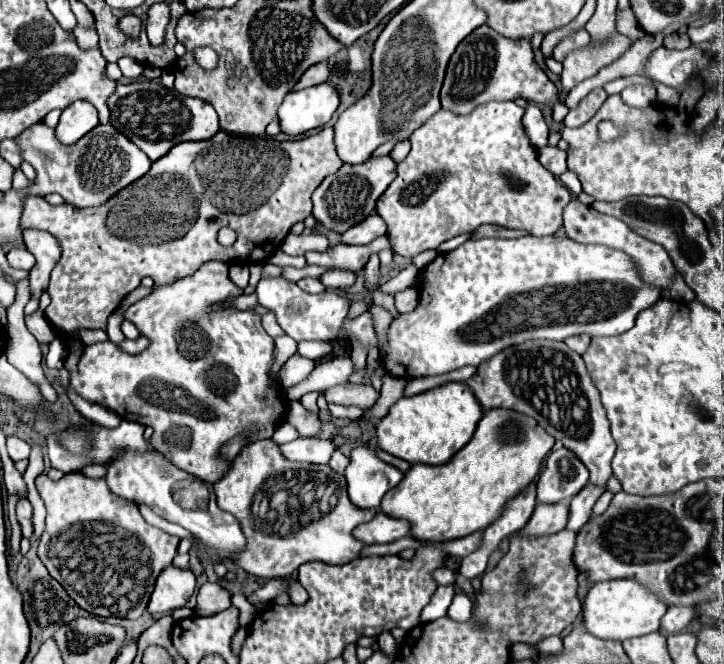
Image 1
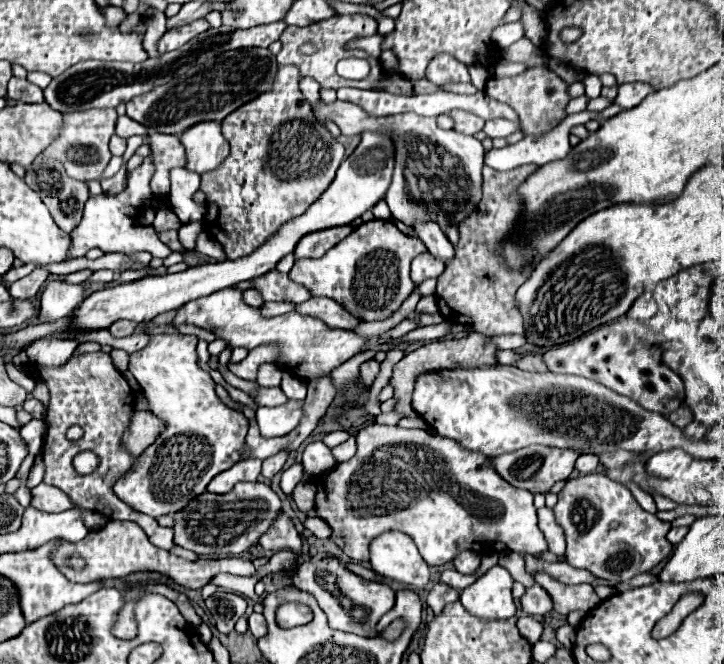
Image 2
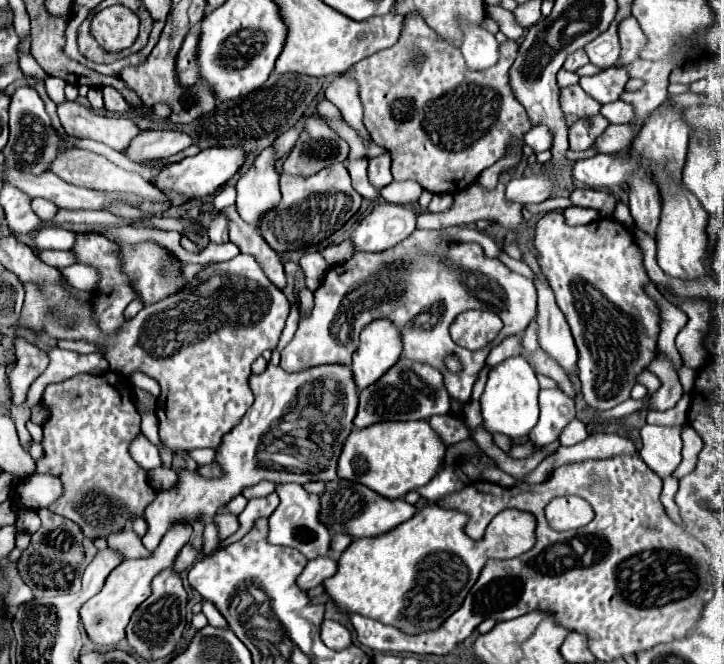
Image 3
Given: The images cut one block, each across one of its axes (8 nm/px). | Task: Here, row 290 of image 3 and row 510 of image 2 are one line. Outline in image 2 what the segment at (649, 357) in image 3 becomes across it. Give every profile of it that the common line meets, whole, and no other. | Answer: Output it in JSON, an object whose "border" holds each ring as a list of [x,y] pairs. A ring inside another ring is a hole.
{"border":[[[586,474],[568,480],[558,494],[554,516],[566,532],[566,562],[574,568],[590,570],[596,578],[608,580],[610,584],[628,582],[638,574],[650,572],[674,548],[674,544],[666,540],[672,528],[670,522],[662,522],[654,514],[642,510],[626,486],[604,474]]]}

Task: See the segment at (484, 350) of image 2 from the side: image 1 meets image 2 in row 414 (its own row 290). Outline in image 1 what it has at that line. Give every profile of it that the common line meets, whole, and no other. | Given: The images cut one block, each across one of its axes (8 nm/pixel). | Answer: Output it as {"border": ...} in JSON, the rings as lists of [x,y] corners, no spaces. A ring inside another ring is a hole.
{"border":[[[406,288],[402,292],[398,292],[396,296],[396,308],[406,314],[406,312],[412,312],[416,306],[418,306],[418,298],[420,298],[420,292],[416,288]]]}

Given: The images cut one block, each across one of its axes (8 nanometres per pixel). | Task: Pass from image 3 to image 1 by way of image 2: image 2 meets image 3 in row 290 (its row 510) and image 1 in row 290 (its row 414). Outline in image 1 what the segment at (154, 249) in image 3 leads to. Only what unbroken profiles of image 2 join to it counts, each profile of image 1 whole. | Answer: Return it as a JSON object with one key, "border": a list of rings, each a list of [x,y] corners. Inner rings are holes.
{"border":[[[218,260],[208,262],[208,264],[202,264],[202,266],[198,268],[198,272],[194,272],[192,276],[184,276],[184,278],[176,280],[176,282],[170,284],[170,286],[160,286],[160,288],[156,288],[150,296],[146,296],[146,298],[142,298],[140,302],[132,304],[132,306],[126,310],[126,314],[124,314],[126,320],[130,320],[132,324],[136,324],[136,328],[140,330],[142,336],[150,338],[148,348],[142,350],[140,354],[134,354],[134,356],[132,356],[132,354],[122,352],[118,346],[114,346],[114,343],[109,340],[98,342],[98,344],[92,344],[92,346],[86,346],[84,352],[82,352],[82,356],[80,356],[80,360],[78,360],[78,370],[76,370],[76,372],[70,372],[70,386],[72,386],[72,390],[74,390],[78,396],[82,396],[84,400],[92,402],[92,404],[100,404],[100,406],[104,406],[104,408],[110,408],[110,410],[116,412],[122,420],[132,420],[132,422],[140,422],[142,426],[150,426],[150,428],[154,430],[154,434],[152,434],[152,448],[154,448],[156,452],[160,452],[162,456],[166,456],[176,468],[182,468],[182,470],[190,472],[192,476],[196,476],[196,478],[200,478],[200,480],[204,480],[204,482],[210,482],[210,484],[216,482],[216,480],[220,480],[220,476],[222,476],[222,474],[228,470],[228,466],[230,466],[230,462],[218,458],[220,446],[222,446],[224,442],[228,442],[232,436],[240,434],[242,430],[252,430],[252,432],[254,432],[254,438],[252,438],[252,440],[272,438],[274,428],[278,426],[280,418],[284,418],[284,414],[286,414],[286,404],[284,404],[282,392],[274,386],[274,382],[270,380],[270,374],[266,374],[266,372],[270,370],[270,366],[272,366],[274,340],[272,340],[272,338],[266,334],[266,330],[262,328],[262,318],[260,318],[260,314],[256,314],[256,312],[238,312],[236,308],[212,310],[214,304],[232,300],[234,296],[240,296],[242,292],[244,292],[244,290],[238,288],[238,286],[234,286],[234,282],[230,280],[230,276],[228,276],[228,264],[218,262]]]}

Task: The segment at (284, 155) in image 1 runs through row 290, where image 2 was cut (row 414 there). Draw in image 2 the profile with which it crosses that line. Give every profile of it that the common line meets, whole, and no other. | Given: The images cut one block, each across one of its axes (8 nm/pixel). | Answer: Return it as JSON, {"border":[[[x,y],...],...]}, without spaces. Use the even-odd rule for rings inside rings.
{"border":[[[86,352],[86,354],[80,354],[72,360],[68,360],[60,368],[42,370],[36,366],[36,372],[34,372],[34,366],[30,364],[28,370],[30,370],[30,378],[44,380],[50,390],[50,406],[48,406],[50,426],[48,426],[48,434],[46,434],[44,448],[42,448],[44,482],[64,490],[70,496],[70,500],[80,508],[100,512],[110,520],[128,520],[140,524],[152,544],[156,544],[158,548],[170,550],[174,546],[172,528],[158,526],[154,518],[140,512],[132,512],[128,508],[128,504],[124,504],[122,500],[116,500],[116,496],[112,492],[112,484],[124,472],[128,472],[128,468],[134,462],[134,458],[120,446],[122,434],[128,428],[130,416],[134,412],[134,398],[132,398],[132,390],[130,390],[126,378],[112,364],[110,354]],[[74,424],[84,428],[84,436],[80,440],[66,438],[66,430]],[[86,448],[94,448],[94,452],[100,458],[100,466],[94,474],[80,476],[74,472],[72,458]]]}

